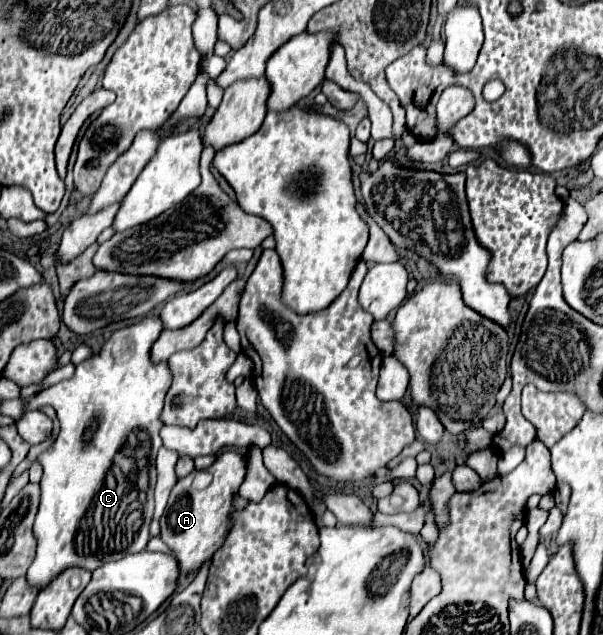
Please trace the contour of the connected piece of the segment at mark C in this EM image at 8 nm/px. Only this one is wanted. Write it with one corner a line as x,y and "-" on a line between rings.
144,317
138,323
114,331
100,353
76,365
76,373
70,379
40,391
30,402
25,402
24,413
52,405
60,421
58,439
38,457
44,467
44,475
40,481
40,507
34,521
34,537
38,543
36,559
26,573
30,587
46,587
70,567
94,571
108,561
122,559
124,555
138,553
146,547
154,511
154,459
162,447
158,433
164,423
160,413
166,389
172,381
166,363
150,363
150,347
162,329
160,317

